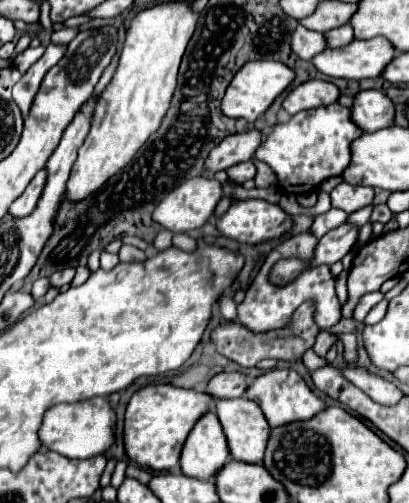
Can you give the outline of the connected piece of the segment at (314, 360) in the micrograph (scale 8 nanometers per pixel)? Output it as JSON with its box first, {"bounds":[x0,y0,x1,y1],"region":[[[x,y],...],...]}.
{"bounds":[302,349,327,373],"region":[[[309,349],[308,351],[306,351],[306,353],[303,355],[302,362],[311,373],[323,367],[327,363],[326,359],[319,357],[313,351],[313,349]]]}

